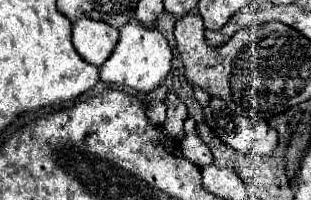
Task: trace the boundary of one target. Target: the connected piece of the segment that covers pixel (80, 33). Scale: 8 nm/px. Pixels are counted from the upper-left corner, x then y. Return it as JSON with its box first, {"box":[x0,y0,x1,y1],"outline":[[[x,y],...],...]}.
{"box":[73,18,119,66],"outline":[[[81,18],[73,24],[75,50],[85,62],[93,66],[101,66],[111,56],[117,38],[119,38],[117,28],[105,22],[97,22],[93,18]]]}

